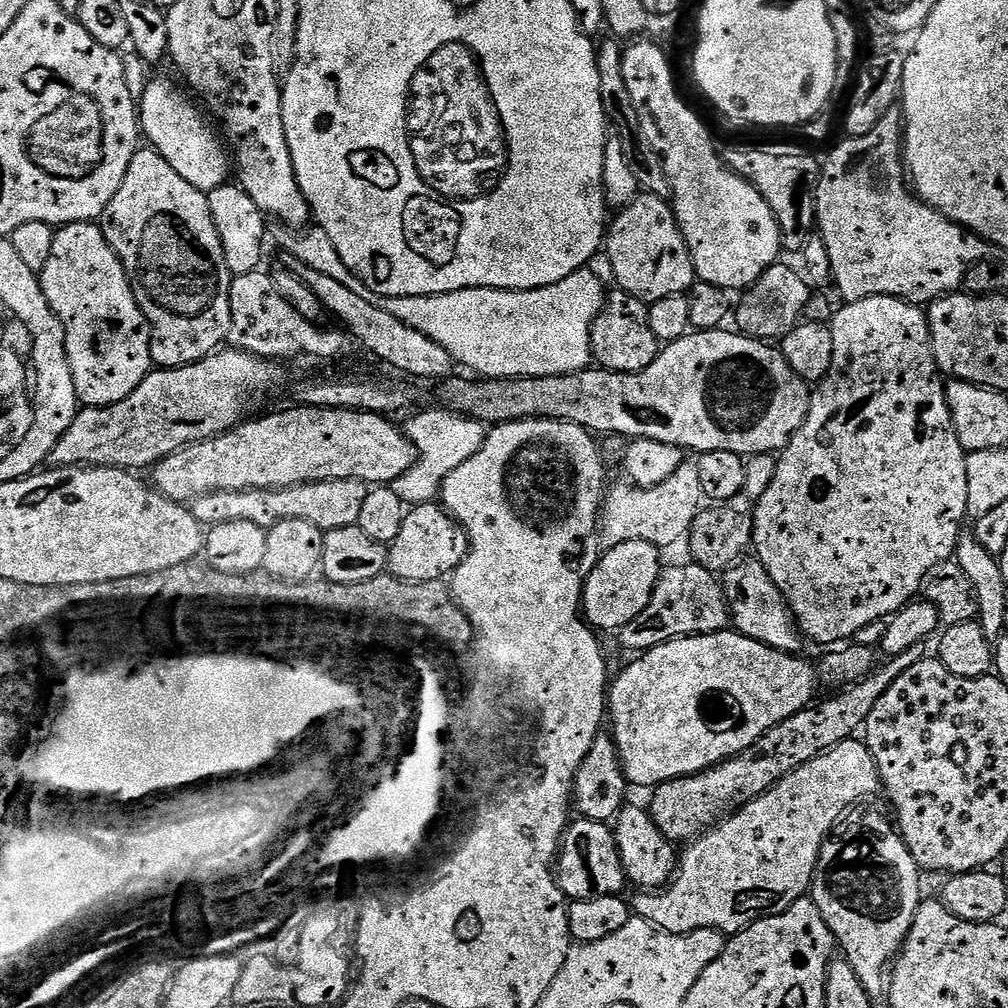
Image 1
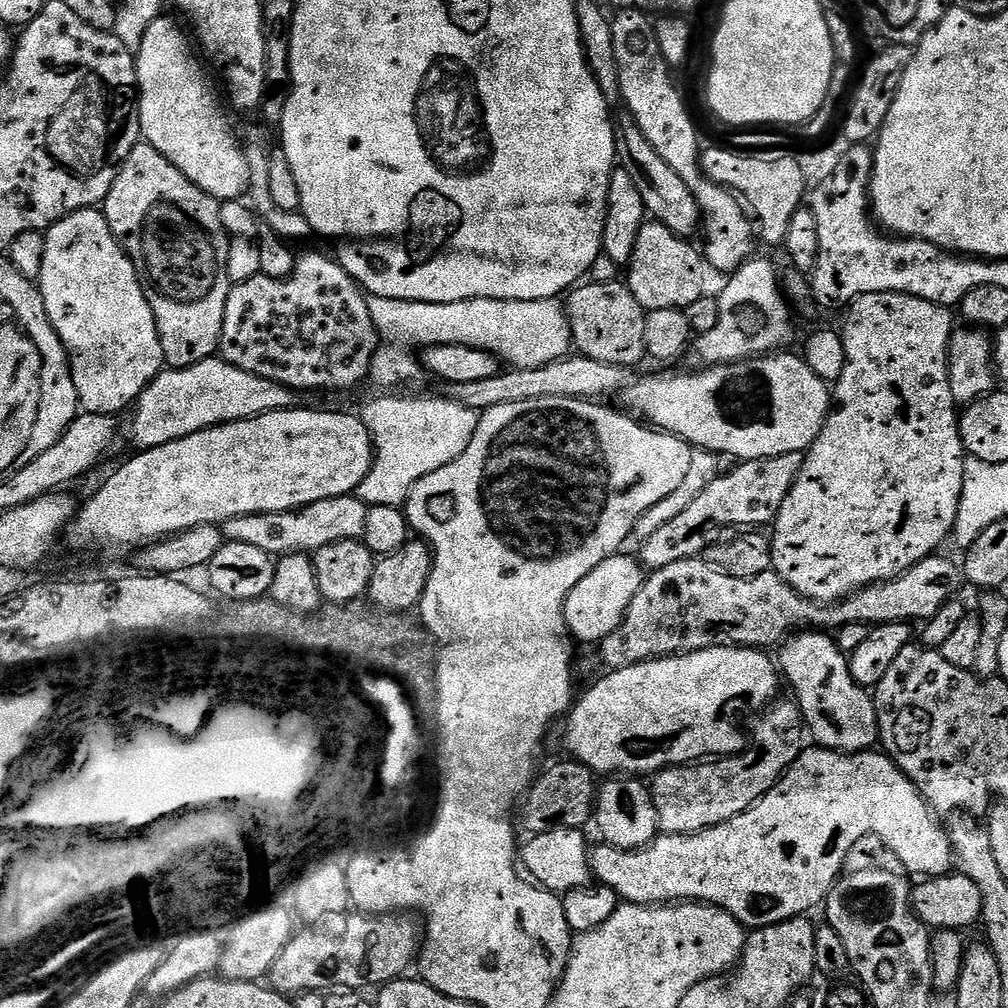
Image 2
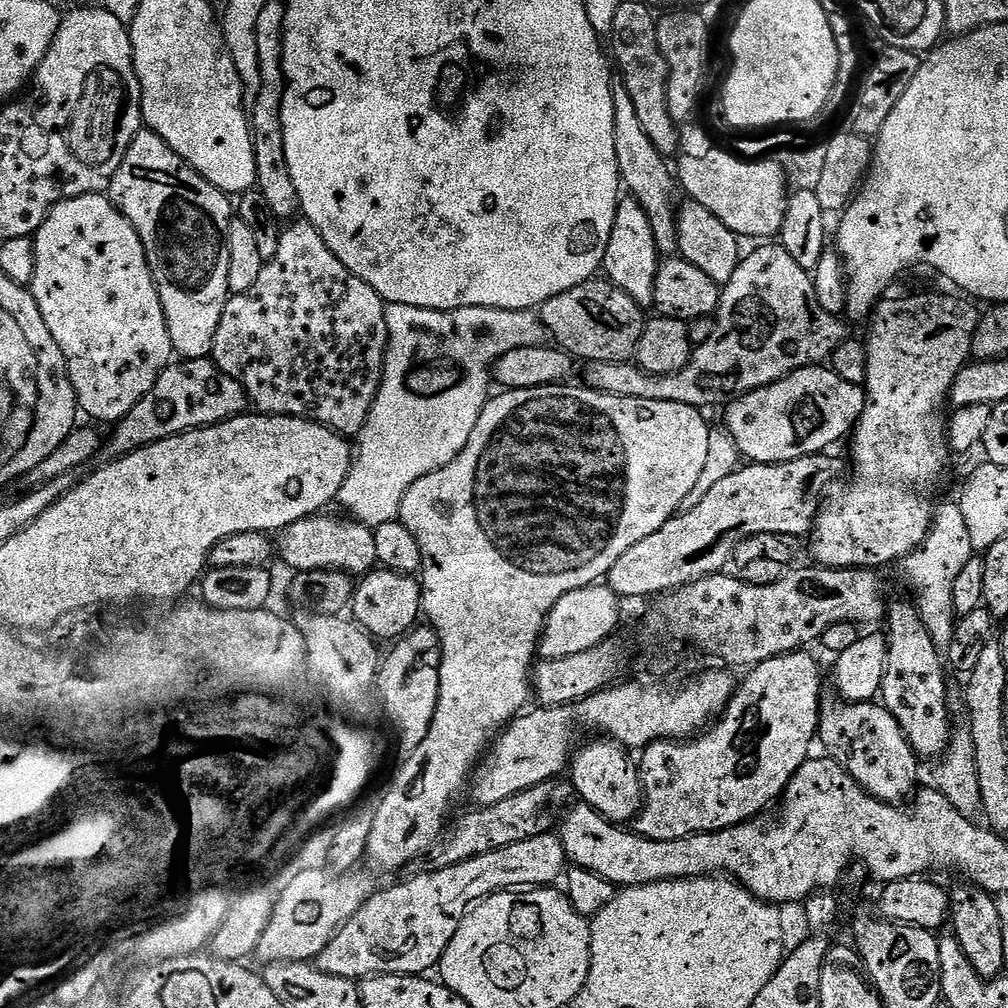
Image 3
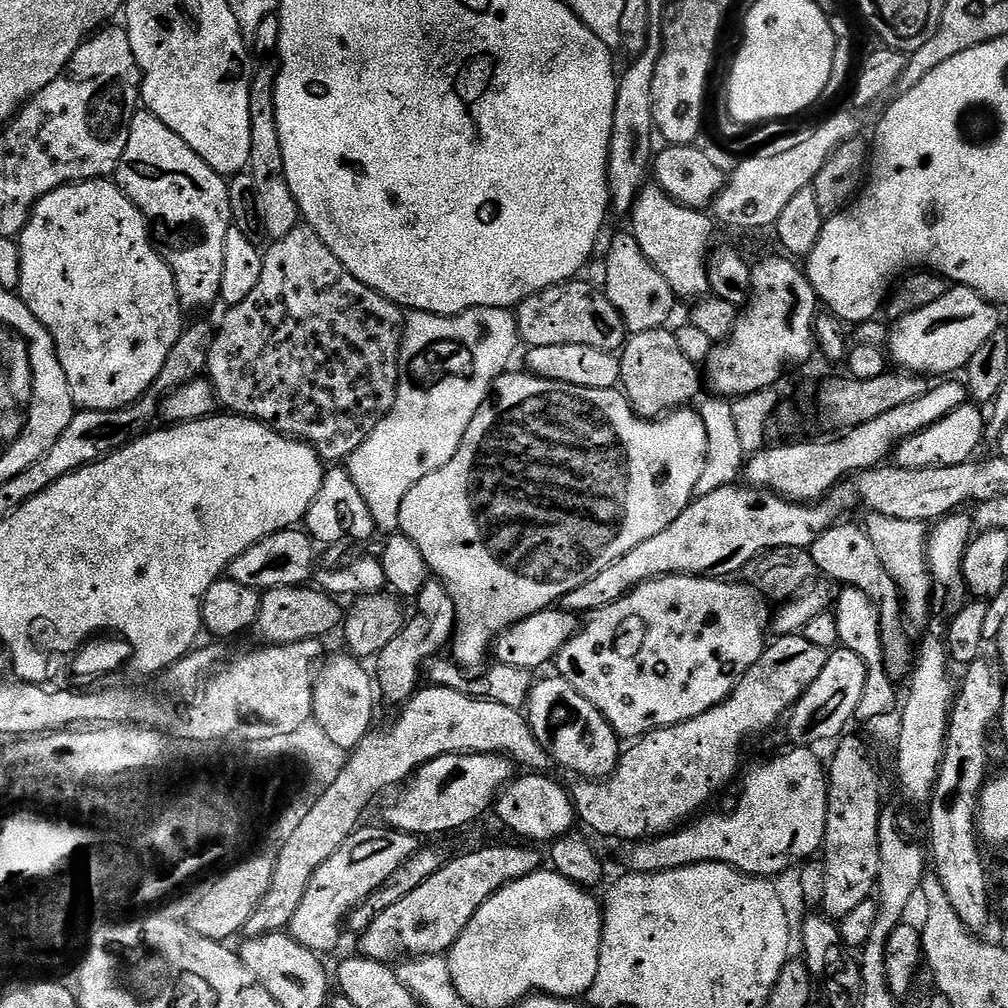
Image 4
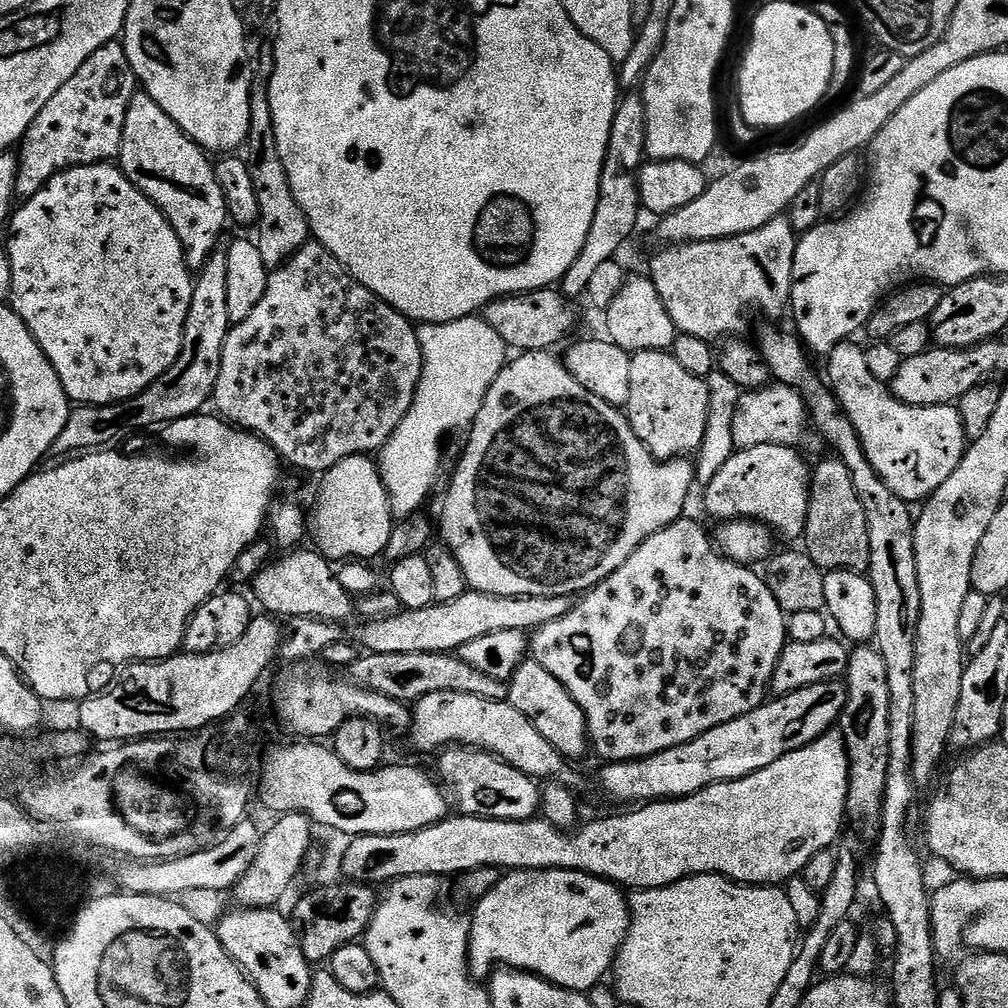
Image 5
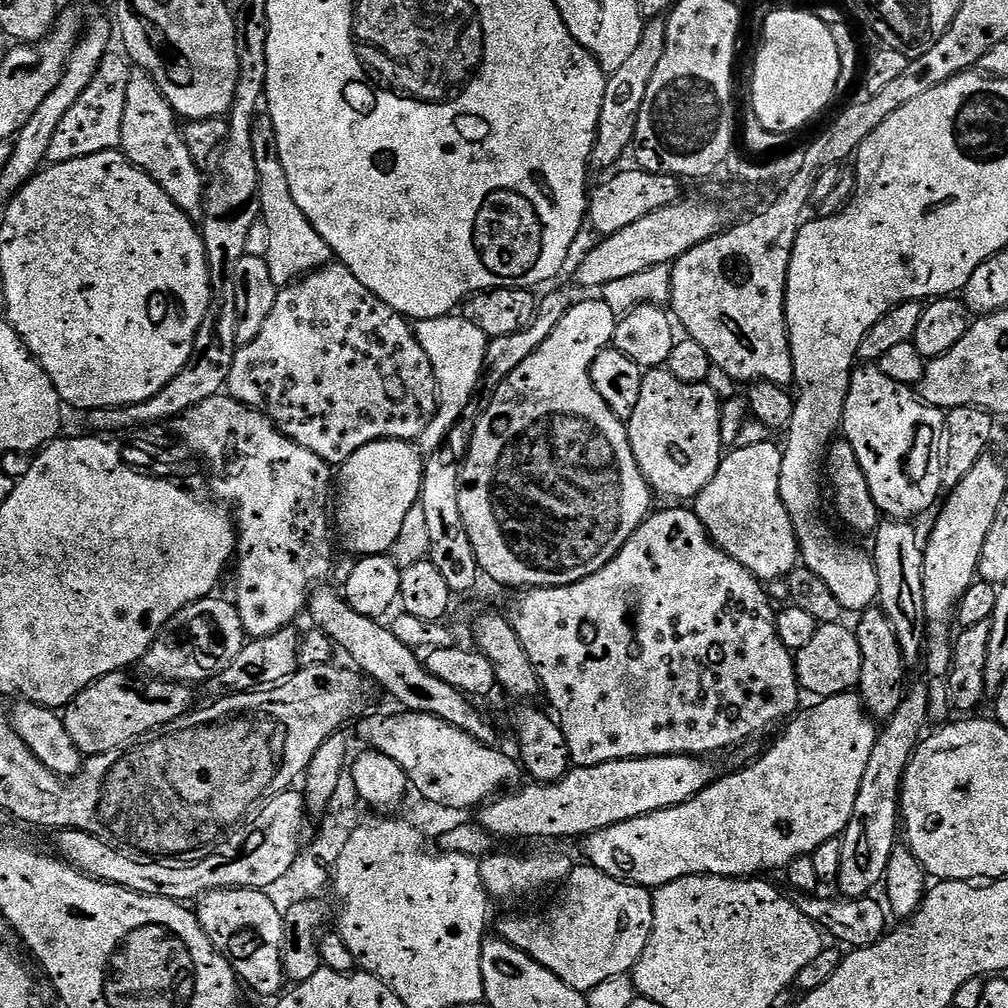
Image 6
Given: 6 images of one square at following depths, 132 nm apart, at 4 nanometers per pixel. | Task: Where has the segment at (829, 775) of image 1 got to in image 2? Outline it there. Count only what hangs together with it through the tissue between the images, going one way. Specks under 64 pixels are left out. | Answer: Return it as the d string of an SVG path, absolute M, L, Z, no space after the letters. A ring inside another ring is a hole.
M808 746L801 751L800 757L786 769L784 777L758 803L750 806L742 814L738 814L734 818L730 818L713 828L707 828L701 832L693 832L690 836L657 835L656 839L647 848L636 848L632 852L615 848L603 842L597 843L597 848L595 845L590 852L592 874L603 887L617 892L621 901L626 904L646 904L649 906L668 906L673 902L713 904L715 908L721 908L723 912L729 912L737 922L744 925L745 929L768 928L771 924L781 924L787 920L807 917L809 915L808 911L811 908L816 908L819 904L821 907L827 901L830 890L836 885L837 880L840 879L842 873L845 871L844 859L847 858L848 851L859 840L866 839L868 835L877 836L900 859L901 866L899 865L899 867L905 873L911 874L913 877L916 875L916 878L948 875L954 868L952 843L948 837L947 827L943 823L939 824L936 820L939 820L937 813L933 812L932 808L924 801L922 794L914 786L914 782L910 782L910 778L906 778L906 774L901 768L883 751L869 750L866 752L850 752L845 754L835 752L829 748Z

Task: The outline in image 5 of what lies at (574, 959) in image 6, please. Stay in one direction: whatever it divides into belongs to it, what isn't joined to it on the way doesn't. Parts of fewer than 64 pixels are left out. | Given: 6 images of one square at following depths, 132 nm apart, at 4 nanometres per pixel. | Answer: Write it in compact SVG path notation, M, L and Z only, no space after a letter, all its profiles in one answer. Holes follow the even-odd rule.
M565 868L509 871L501 875L500 881L486 895L475 901L474 908L476 913L470 916L472 929L468 939L468 969L473 977L491 977L498 966L503 966L508 970L531 972L559 988L585 994L611 973L632 921L628 896L612 881Z

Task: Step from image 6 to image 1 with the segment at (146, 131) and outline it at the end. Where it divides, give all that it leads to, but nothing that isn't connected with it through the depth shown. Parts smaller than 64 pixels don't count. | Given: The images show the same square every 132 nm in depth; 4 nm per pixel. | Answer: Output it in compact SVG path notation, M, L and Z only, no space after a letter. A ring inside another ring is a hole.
M148 146L137 150L126 170L126 178L122 178L122 186L118 186L118 194L114 194L114 198L110 198L110 206L106 206L106 210L100 215L98 223L106 242L110 242L114 254L118 254L118 258L128 275L130 286L134 290L134 298L138 302L142 314L148 319L148 327L152 329L152 363L157 369L181 368L187 364L205 360L231 337L230 290L234 277L226 266L226 258L222 254L222 238L218 238L214 218L210 218L210 202L207 195L198 191L194 186L190 186L190 182L186 182L186 178L182 178L182 174L178 174L178 170L174 170L174 166L170 166L170 162L166 162L166 158L162 158Z

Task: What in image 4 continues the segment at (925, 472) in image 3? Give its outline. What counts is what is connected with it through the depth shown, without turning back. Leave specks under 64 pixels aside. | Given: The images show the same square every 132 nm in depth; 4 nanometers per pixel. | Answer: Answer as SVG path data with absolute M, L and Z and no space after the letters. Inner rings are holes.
M949 287L938 302L930 302L930 306L922 306L922 310L914 310L914 314L906 314L891 325L886 345L891 363L903 366L913 374L933 372L940 377L956 374L959 368L960 371L967 369L970 358L974 358L986 338L1001 331L1000 312L997 305L974 290Z

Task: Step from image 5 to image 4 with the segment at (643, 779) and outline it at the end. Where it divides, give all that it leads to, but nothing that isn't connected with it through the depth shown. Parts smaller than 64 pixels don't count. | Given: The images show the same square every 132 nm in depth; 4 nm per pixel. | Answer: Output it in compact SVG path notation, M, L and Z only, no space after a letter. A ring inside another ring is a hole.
M843 646L829 651L826 666L822 666L822 674L814 678L814 682L804 691L800 701L793 706L787 717L788 736L796 746L817 746L827 740L836 742L845 735L848 723L853 723L858 702L862 702L862 694L866 690L866 662L854 654L854 650Z

